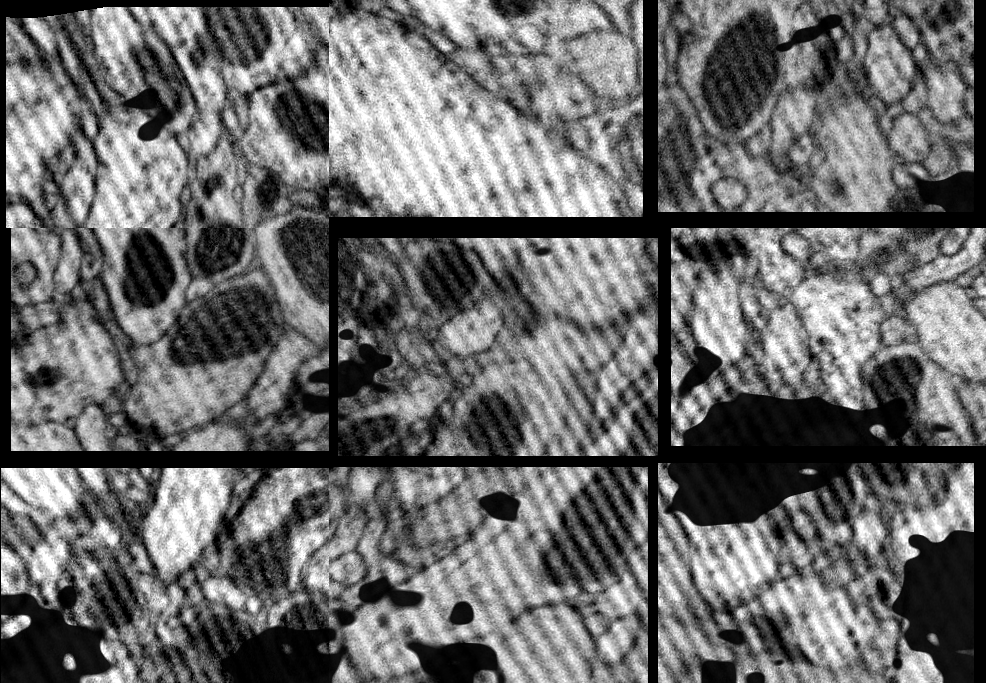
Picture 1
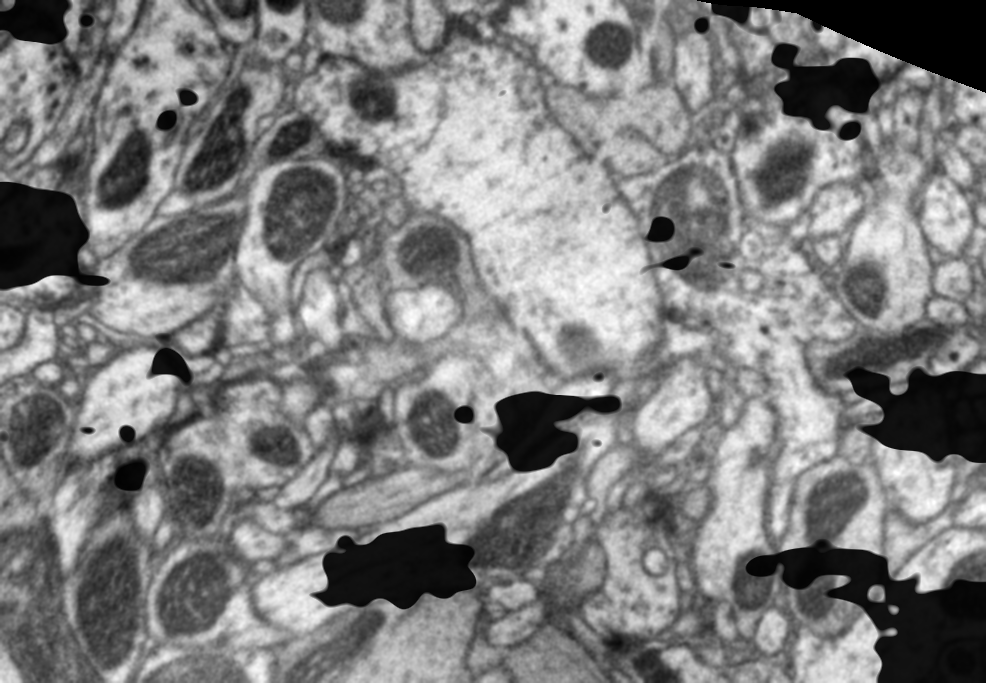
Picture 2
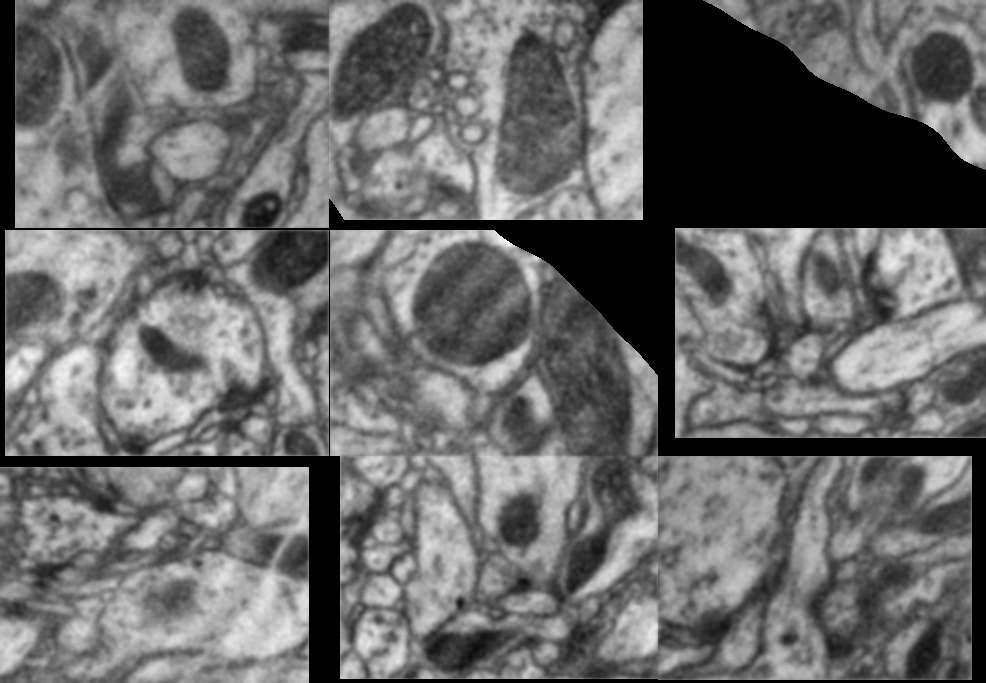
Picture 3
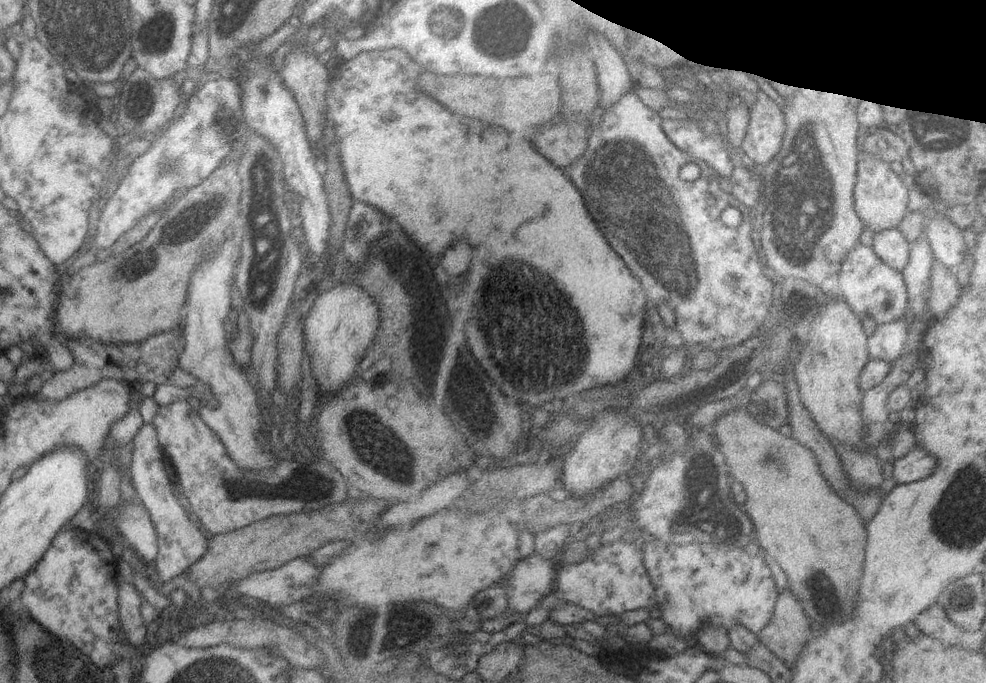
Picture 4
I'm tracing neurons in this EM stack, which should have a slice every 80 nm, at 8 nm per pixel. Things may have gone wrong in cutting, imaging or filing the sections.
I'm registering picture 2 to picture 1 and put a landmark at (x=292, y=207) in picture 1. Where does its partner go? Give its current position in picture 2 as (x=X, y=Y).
(x=309, y=155)

